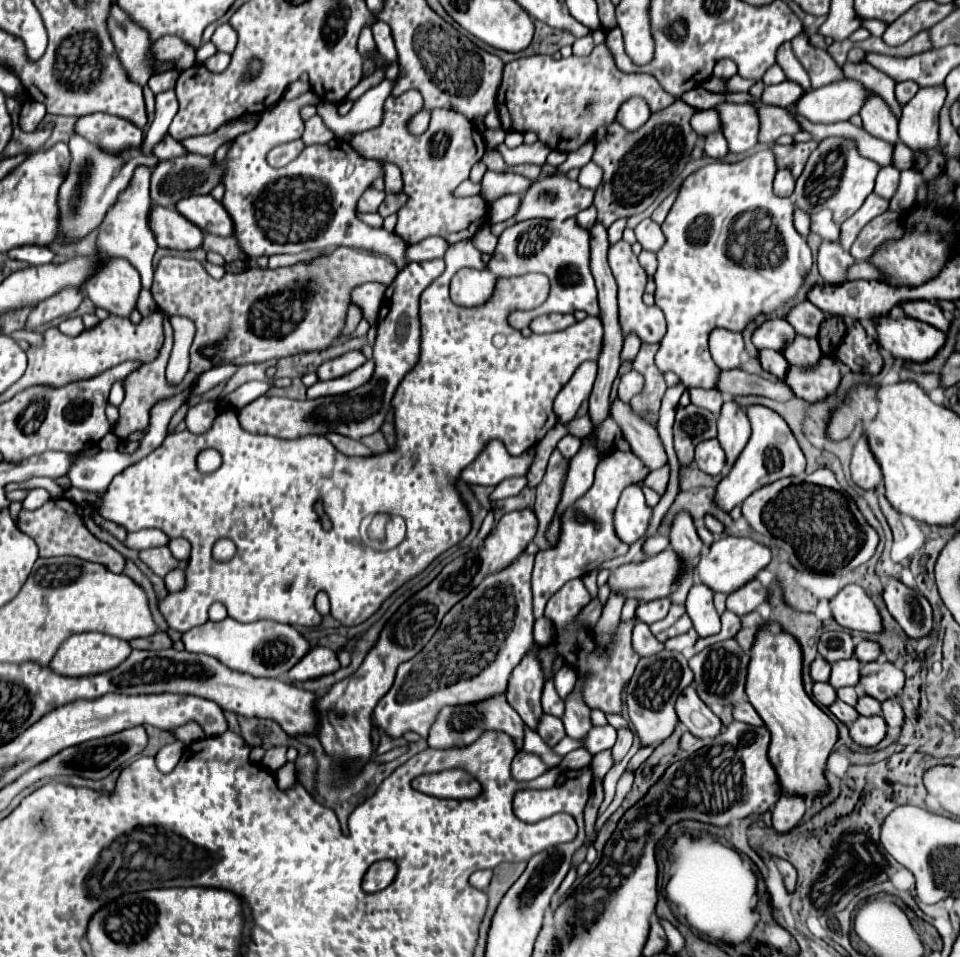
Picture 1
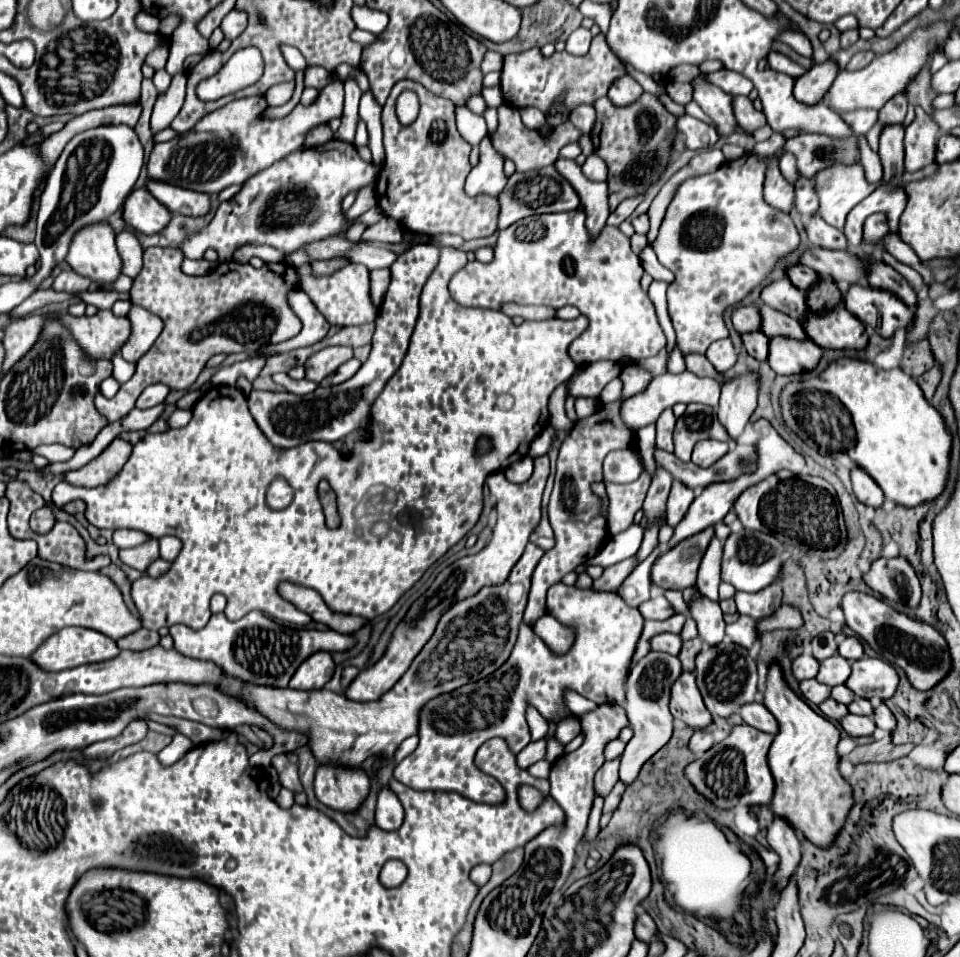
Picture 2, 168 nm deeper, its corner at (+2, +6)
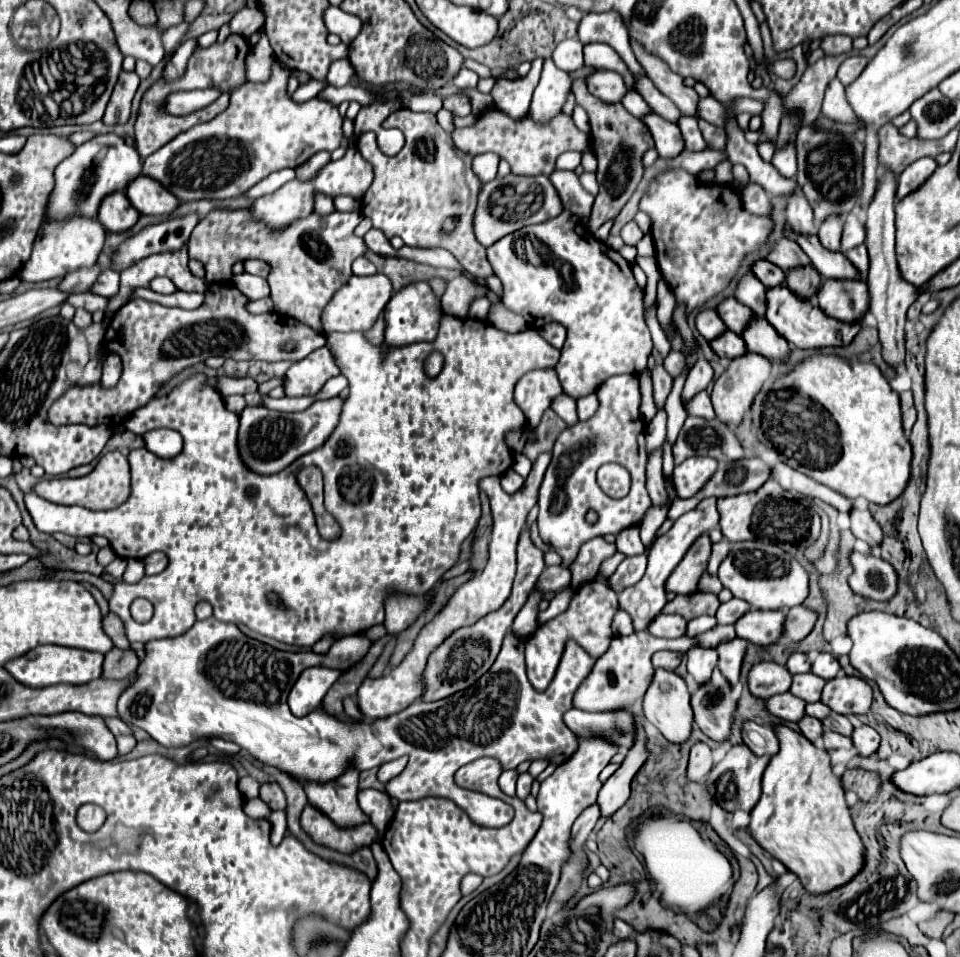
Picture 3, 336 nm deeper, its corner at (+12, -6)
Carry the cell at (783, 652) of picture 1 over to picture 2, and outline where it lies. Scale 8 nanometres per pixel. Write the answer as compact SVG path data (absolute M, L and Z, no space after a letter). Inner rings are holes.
M776 664L768 672L764 706L780 724L780 732L768 752L768 764L776 782L770 808L774 816L792 824L806 840L818 844L818 848L830 848L840 834L840 828L844 828L844 820L854 802L852 786L838 772L840 758L836 754L836 744L840 732L828 718L816 714L788 688Z

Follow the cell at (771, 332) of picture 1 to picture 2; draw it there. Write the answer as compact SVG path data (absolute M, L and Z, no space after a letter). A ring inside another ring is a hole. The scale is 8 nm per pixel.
M736 306L732 310L732 324L734 328L742 332L756 332L760 330L760 314L756 312L754 306Z

